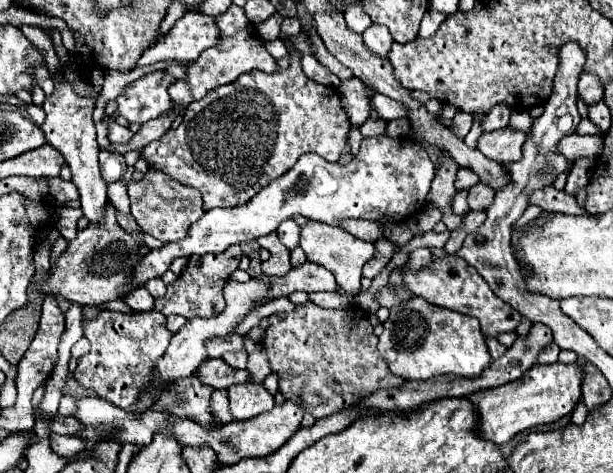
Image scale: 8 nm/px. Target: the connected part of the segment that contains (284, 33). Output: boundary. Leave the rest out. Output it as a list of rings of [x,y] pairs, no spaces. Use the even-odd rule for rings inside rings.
[[[285,18],[281,25],[280,37],[286,39],[289,36],[301,33],[301,31],[301,24],[297,18]]]

